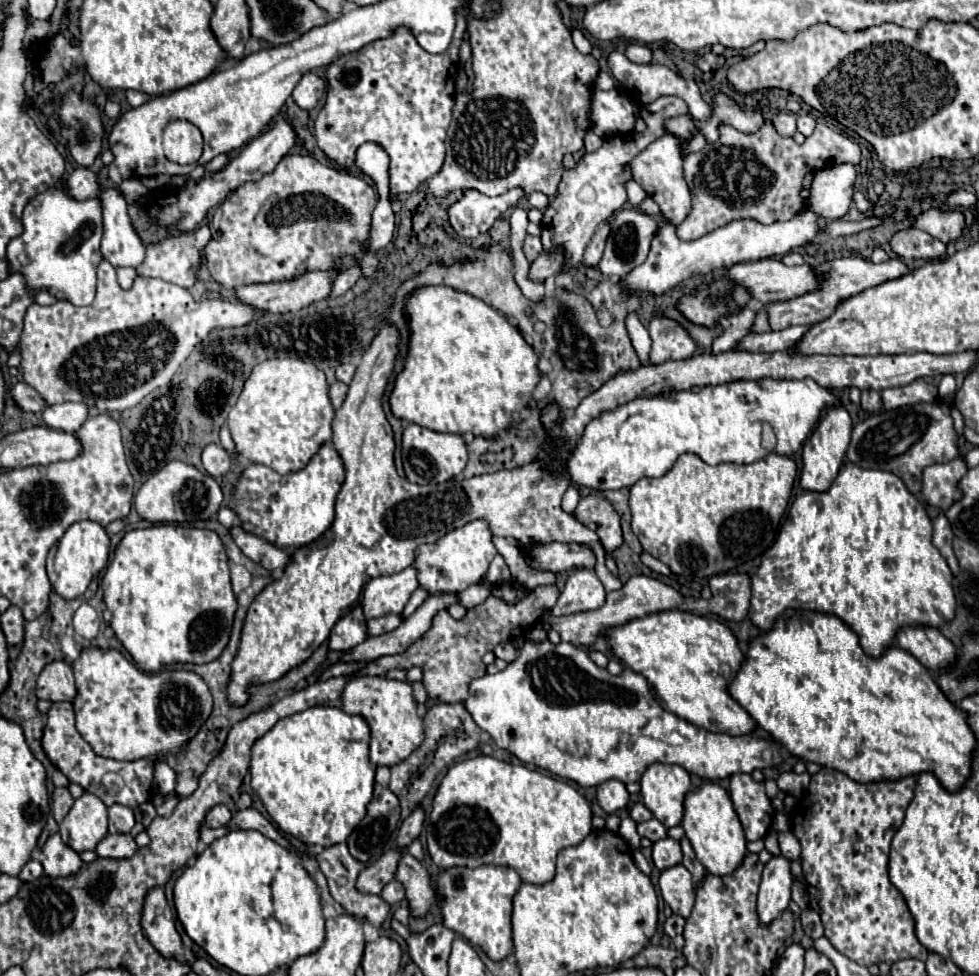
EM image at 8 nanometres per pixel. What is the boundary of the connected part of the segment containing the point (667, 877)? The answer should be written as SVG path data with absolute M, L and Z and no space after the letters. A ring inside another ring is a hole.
M674 865L670 869L664 869L658 885L662 899L670 905L670 909L686 919L694 907L694 897L696 897L696 887L692 883L688 869L684 865Z

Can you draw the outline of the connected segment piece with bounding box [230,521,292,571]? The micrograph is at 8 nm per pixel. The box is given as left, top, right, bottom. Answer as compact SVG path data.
M236 521L236 525L232 527L230 533L232 533L236 545L240 547L240 551L268 571L276 571L276 569L284 571L286 565L290 565L290 561L292 561L292 555L286 555L284 551L280 551L272 543L242 531L242 527L238 527L238 521Z

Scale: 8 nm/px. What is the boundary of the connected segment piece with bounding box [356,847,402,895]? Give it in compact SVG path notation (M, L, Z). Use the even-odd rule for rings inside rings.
M396 847L396 849L390 849L386 855L382 855L378 861L374 861L372 865L364 867L360 871L360 877L358 877L358 883L356 887L362 891L362 893L374 893L378 895L382 891L382 887L394 879L396 875L396 867L398 867L398 859L402 857L402 851Z

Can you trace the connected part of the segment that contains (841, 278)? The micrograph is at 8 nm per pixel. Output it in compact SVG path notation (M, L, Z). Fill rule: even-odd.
M850 257L850 259L836 259L830 263L822 263L818 265L820 273L826 273L828 279L822 283L822 289L816 293L808 293L802 295L798 299L790 299L790 301L782 301L782 303L772 303L768 305L768 315L770 315L770 327L774 331L786 329L790 325L814 325L820 323L822 319L830 317L834 313L834 307L842 301L848 299L868 287L880 285L884 281L890 279L898 279L902 275L906 275L908 271L912 271L902 259L888 259L884 263L872 263L870 259L862 259L862 257Z

